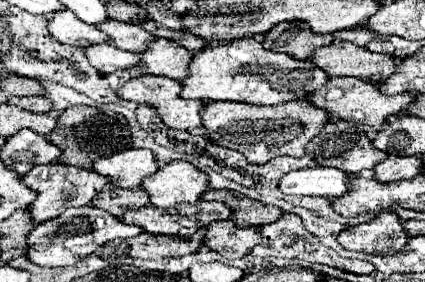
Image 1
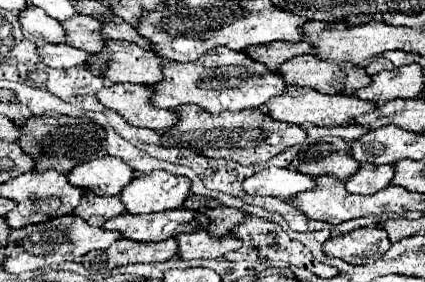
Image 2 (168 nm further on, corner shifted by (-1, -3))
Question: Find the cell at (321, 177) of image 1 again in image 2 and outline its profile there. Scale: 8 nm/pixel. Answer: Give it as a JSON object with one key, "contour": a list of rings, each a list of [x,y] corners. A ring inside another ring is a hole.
{"contour":[[[269,167],[263,171],[253,173],[251,177],[243,179],[243,193],[247,195],[269,195],[277,199],[289,199],[301,191],[313,189],[313,177],[303,175],[293,169],[279,169],[279,167]]]}

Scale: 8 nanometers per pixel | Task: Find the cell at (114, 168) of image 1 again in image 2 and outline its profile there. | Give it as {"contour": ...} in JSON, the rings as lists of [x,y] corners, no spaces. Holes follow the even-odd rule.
{"contour":[[[117,157],[85,161],[67,173],[69,185],[93,191],[95,195],[119,195],[133,177],[133,169]]]}

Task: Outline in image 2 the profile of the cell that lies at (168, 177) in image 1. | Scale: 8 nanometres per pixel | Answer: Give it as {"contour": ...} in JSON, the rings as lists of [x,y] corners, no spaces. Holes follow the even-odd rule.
{"contour":[[[153,171],[149,175],[137,175],[119,195],[125,211],[131,215],[155,213],[179,209],[189,195],[191,181],[167,171]]]}

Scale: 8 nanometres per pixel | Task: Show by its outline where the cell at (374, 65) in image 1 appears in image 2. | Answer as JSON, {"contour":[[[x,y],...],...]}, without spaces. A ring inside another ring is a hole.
{"contour":[[[315,55],[293,57],[293,59],[285,61],[285,65],[281,65],[277,69],[277,73],[281,73],[285,85],[309,87],[309,89],[317,89],[319,93],[325,93],[325,95],[353,95],[357,89],[371,83],[371,77],[365,73],[363,67],[357,67],[357,65],[351,65],[351,63],[335,65],[335,63],[329,63],[329,61],[319,61]]]}

